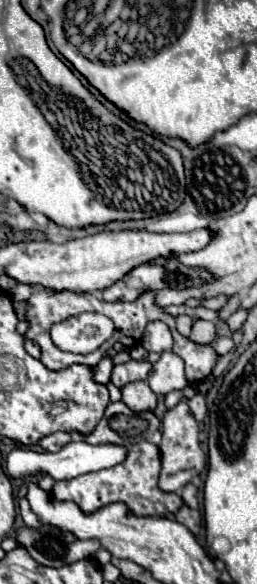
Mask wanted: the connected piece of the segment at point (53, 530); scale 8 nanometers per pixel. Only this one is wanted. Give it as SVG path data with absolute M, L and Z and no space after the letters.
M24 526L18 532L18 542L36 562L52 568L84 560L100 548L100 542L78 540L74 534L68 534L56 526L40 526L38 530Z

